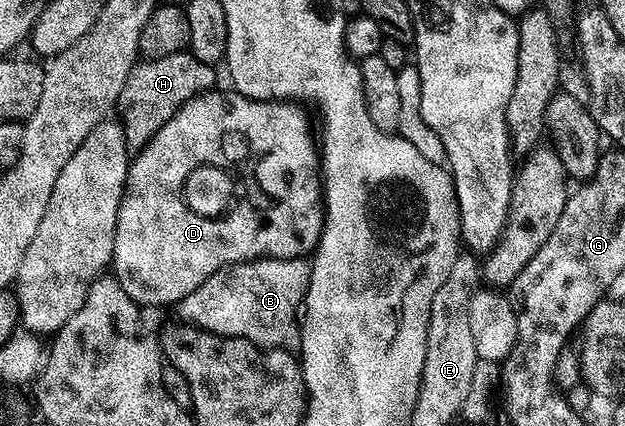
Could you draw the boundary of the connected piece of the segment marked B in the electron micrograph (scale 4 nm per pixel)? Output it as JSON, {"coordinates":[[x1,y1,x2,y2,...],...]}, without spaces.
{"coordinates":[[305,259,243,260,240,264,216,270,216,274,200,282,192,294,179,300,177,319,223,338,235,336,247,340,263,350,298,350,302,347,300,309,309,285,310,264]]}

